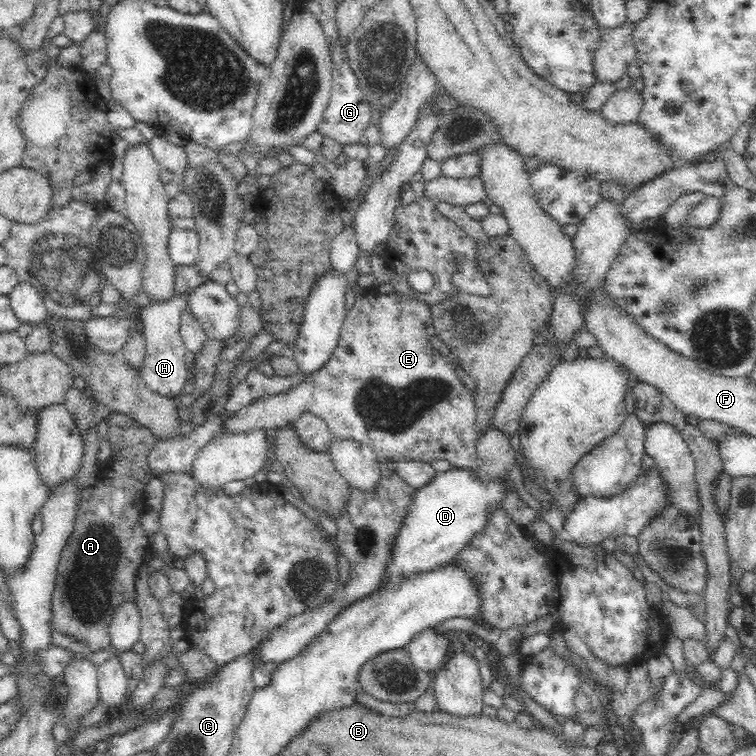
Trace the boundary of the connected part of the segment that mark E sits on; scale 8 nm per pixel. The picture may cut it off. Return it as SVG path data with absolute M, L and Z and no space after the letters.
M359 291L356 294L352 308L347 309L344 313L336 348L332 352L332 357L324 364L324 367L315 371L310 377L304 377L304 379L298 381L287 391L266 395L261 399L243 406L240 410L233 413L231 418L228 418L228 422L222 426L221 430L245 431L251 428L280 429L286 425L292 426L300 416L309 412L327 424L328 430L333 434L333 438L337 438L338 440L353 440L354 442L363 444L366 448L373 450L381 461L392 460L399 462L416 460L428 463L435 459L442 459L448 460L453 468L474 468L477 470L477 436L474 430L474 401L469 390L458 379L454 366L448 362L447 358L432 347L430 343L432 336L436 336L436 334L431 323L431 312L428 304L412 300L399 293L380 294L377 291Z

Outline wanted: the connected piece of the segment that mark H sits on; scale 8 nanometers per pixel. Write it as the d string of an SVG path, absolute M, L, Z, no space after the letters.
M177 296L170 303L152 303L142 306L140 320L145 333L146 352L138 369L146 388L166 398L178 398L184 392L187 380L186 347L179 333L179 312L186 307L187 296Z

